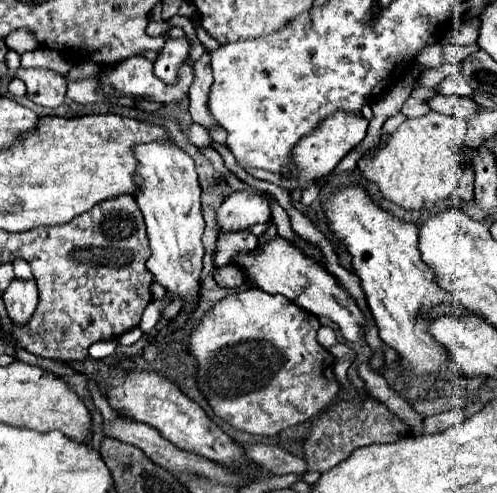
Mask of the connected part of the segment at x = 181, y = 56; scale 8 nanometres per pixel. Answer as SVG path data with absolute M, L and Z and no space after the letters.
M187 38L181 40L167 40L163 50L159 52L157 60L155 60L155 74L163 80L163 82L175 82L177 78L177 70L179 66L189 60L189 42Z

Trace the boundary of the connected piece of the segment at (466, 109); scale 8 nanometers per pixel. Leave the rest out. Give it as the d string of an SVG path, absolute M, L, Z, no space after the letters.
M435 94L429 100L429 106L435 112L443 112L443 114L457 116L457 118L463 118L463 120L467 120L469 116L473 116L479 110L479 106L475 104L473 98L467 98L467 96L445 96L445 94Z

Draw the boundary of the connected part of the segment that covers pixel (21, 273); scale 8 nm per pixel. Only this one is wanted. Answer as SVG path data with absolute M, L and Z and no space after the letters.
M15 258L15 260L13 260L13 268L15 268L15 276L17 276L17 278L25 278L25 280L27 280L27 278L33 278L27 260Z

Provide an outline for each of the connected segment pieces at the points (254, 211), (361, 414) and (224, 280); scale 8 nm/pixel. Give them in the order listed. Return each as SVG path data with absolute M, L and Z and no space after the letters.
M239 190L233 196L227 198L227 202L221 204L217 210L217 222L219 232L237 232L245 230L257 222L269 222L271 220L271 204L273 196L251 192L251 190Z
M356 398L344 400L334 405L331 412L323 414L317 422L313 422L311 432L303 444L305 462L309 464L309 472L311 470L327 472L333 466L337 466L339 462L347 460L349 454L357 448L363 448L369 444L379 444L379 442L395 442L399 438L405 438L407 434L409 434L409 428L395 414L391 414L387 410L387 406L381 404L379 400L373 400L373 398L369 398L365 402L360 402Z
M229 264L229 266L223 266L223 268L215 270L215 282L219 286L225 286L225 288L241 286L241 278L243 278L243 272L235 264Z

